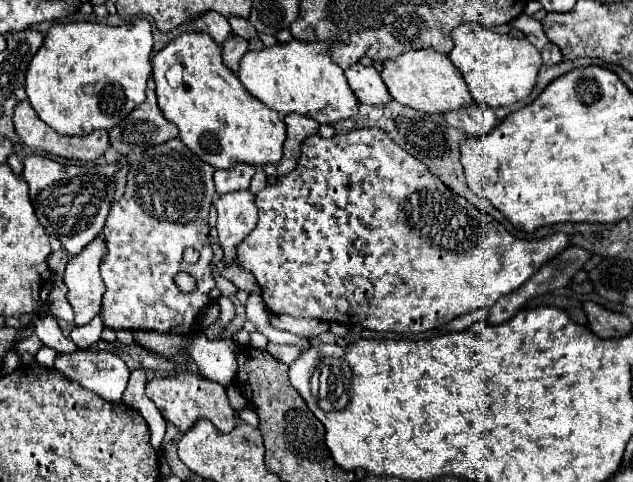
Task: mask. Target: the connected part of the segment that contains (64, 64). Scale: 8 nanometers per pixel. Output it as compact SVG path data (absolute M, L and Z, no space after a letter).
M147 19L119 27L83 21L53 25L25 75L29 103L39 119L59 135L89 135L95 129L111 129L145 101L151 51L153 37Z

